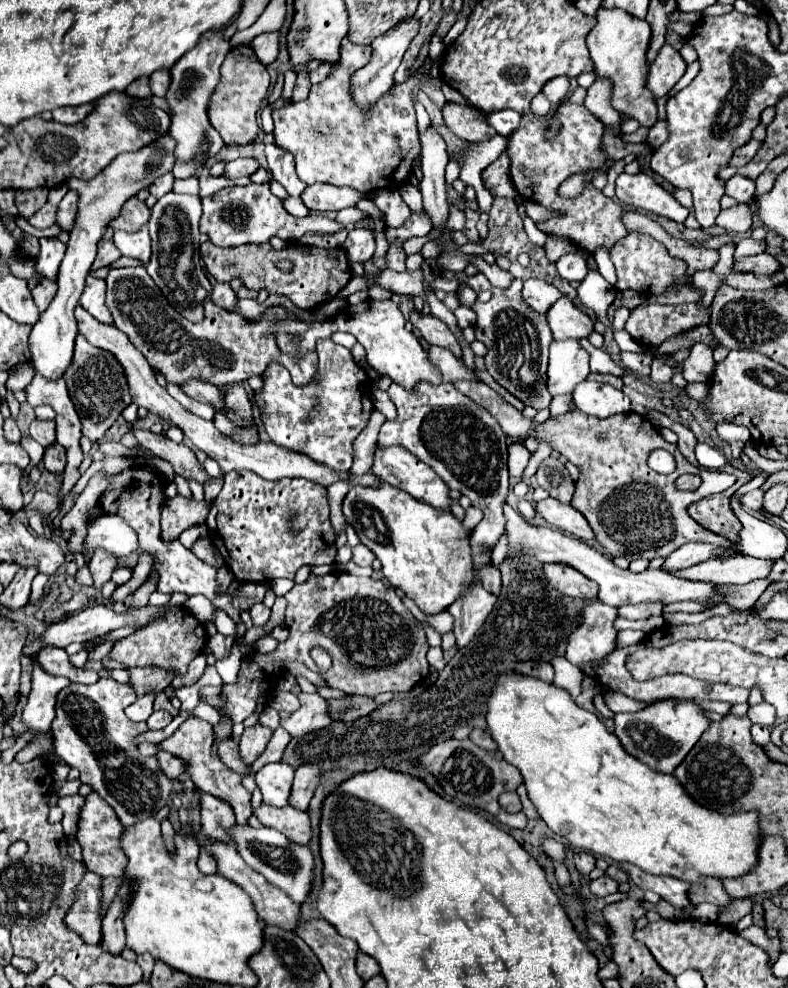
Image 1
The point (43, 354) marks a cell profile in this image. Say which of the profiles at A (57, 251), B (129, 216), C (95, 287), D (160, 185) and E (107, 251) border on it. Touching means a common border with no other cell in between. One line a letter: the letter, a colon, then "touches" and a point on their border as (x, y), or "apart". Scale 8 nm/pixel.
A: touches (60, 263)
B: touches (120, 209)
C: touches (82, 289)
D: touches (158, 177)
E: touches (96, 253)

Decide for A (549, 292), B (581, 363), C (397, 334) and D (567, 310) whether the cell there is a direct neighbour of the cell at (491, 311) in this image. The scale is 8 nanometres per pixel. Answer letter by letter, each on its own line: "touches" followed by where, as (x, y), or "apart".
A: touches (528, 304)
B: touches (547, 370)
C: apart
D: touches (549, 327)

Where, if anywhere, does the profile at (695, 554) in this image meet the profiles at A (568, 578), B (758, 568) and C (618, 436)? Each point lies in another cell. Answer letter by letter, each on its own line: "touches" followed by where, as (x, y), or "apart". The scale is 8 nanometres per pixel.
A: apart
B: touches (697, 562)
C: touches (699, 541)

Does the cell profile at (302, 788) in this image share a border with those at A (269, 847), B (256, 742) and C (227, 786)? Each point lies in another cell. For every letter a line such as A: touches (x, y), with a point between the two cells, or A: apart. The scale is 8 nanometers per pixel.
A: apart
B: apart
C: apart

